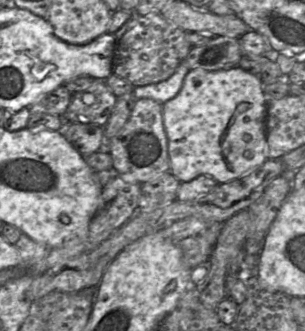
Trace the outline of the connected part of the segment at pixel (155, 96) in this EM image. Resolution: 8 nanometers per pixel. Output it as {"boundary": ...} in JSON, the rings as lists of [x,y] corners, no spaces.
{"boundary":[[[184,59],[170,78],[155,84],[134,87],[133,95],[135,99],[149,98],[164,104],[179,93],[189,70],[186,59]]]}

